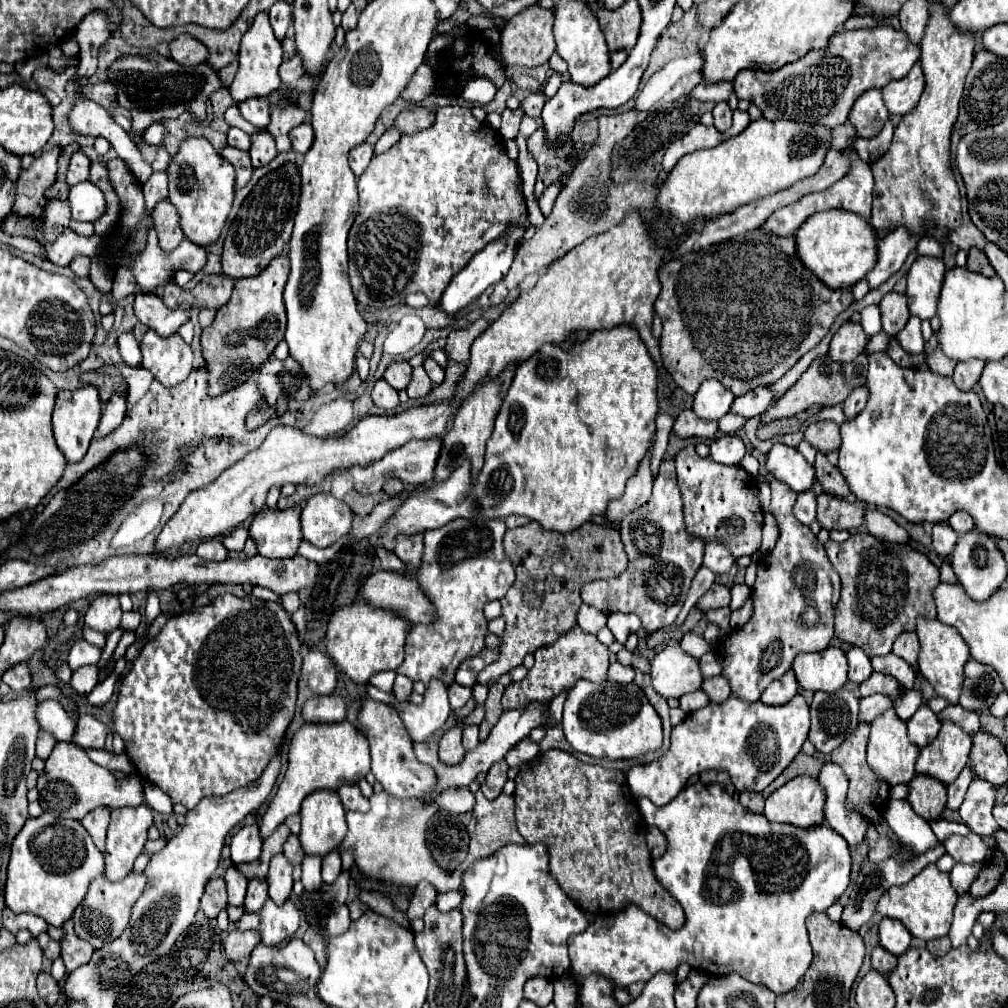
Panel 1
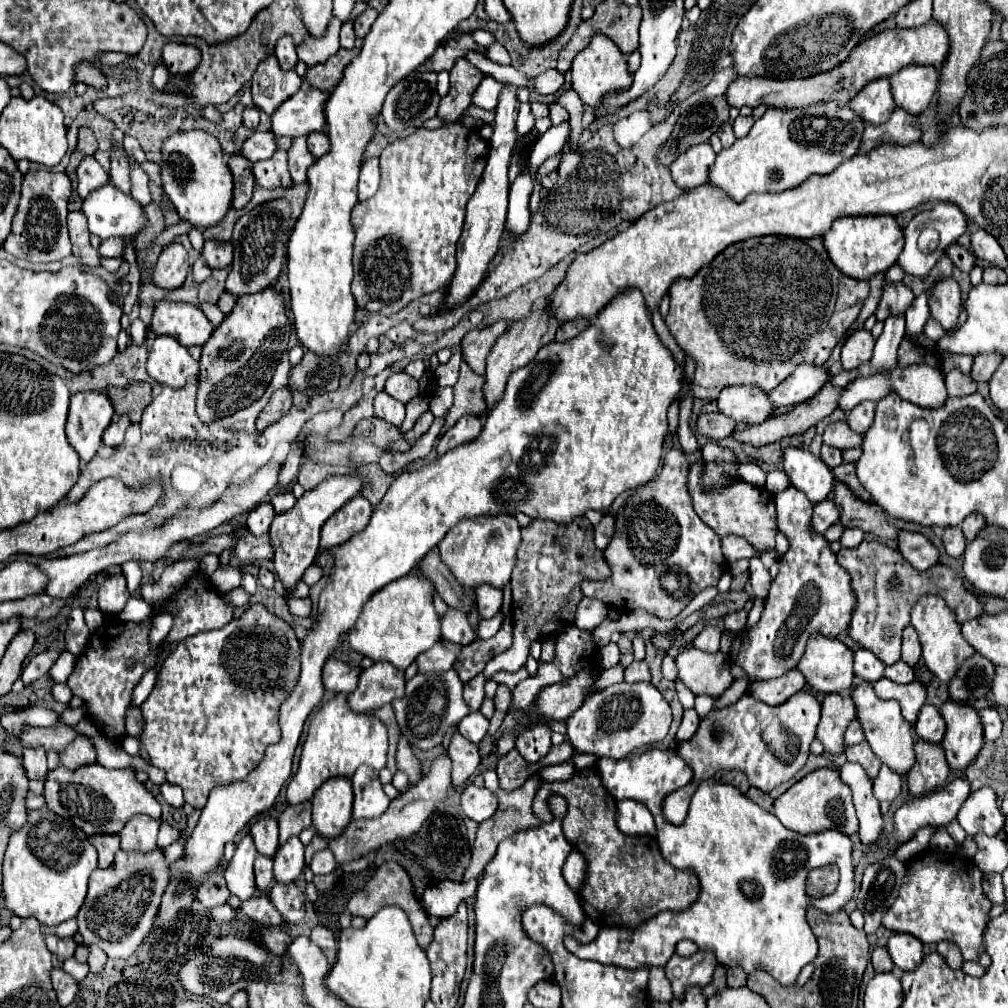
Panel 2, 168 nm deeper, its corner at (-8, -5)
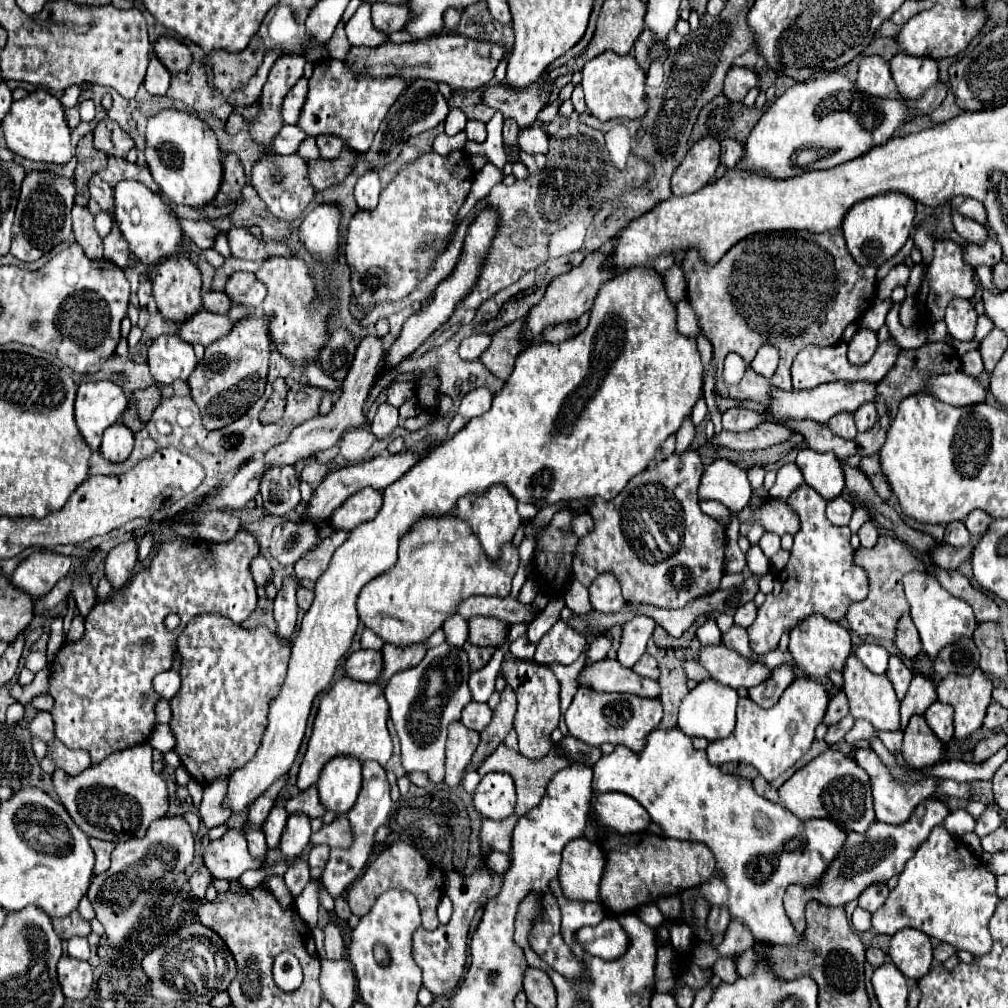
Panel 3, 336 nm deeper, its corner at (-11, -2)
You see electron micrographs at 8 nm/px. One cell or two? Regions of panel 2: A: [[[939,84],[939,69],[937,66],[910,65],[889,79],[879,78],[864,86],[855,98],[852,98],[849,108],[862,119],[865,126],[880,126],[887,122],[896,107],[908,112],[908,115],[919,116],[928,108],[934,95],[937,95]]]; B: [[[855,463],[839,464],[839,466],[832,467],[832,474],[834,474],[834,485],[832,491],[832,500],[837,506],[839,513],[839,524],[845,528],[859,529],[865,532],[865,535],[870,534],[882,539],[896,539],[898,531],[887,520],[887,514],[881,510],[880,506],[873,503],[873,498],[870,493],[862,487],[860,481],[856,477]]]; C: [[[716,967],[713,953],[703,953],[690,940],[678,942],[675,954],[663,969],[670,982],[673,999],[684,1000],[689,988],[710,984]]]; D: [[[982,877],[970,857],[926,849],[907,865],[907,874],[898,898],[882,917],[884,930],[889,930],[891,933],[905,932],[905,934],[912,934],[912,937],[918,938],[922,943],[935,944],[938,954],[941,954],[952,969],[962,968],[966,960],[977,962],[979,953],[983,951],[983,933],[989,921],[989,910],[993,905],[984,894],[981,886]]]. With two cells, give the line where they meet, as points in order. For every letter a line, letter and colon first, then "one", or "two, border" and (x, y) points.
A: two, border (889, 79), (890, 92), (893, 103), (896, 106)
B: two, border (835, 481), (841, 481), (859, 499), (872, 503)
C: two, border (698, 949), (689, 956), (680, 956), (675, 953)
D: two, border (936, 945), (943, 940), (951, 941), (959, 949), (965, 960)

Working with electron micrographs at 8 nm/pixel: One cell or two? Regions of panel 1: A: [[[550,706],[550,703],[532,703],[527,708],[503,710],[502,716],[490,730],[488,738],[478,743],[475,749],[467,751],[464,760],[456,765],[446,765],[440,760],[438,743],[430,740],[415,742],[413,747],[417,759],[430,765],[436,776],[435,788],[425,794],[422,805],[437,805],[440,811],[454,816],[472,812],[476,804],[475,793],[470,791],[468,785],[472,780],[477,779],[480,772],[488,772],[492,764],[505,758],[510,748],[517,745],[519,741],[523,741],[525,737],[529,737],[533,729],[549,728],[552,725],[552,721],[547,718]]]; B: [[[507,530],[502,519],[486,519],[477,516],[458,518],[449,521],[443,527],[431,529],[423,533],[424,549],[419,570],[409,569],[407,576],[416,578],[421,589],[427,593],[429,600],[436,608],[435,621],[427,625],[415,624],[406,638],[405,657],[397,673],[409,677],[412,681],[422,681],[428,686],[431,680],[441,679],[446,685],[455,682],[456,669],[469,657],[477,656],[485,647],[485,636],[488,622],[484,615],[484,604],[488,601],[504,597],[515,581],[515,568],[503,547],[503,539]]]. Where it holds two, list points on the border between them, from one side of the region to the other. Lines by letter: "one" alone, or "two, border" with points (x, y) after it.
A: two, border (467, 786), (452, 786), (444, 789), (434, 799), (435, 804)
B: one

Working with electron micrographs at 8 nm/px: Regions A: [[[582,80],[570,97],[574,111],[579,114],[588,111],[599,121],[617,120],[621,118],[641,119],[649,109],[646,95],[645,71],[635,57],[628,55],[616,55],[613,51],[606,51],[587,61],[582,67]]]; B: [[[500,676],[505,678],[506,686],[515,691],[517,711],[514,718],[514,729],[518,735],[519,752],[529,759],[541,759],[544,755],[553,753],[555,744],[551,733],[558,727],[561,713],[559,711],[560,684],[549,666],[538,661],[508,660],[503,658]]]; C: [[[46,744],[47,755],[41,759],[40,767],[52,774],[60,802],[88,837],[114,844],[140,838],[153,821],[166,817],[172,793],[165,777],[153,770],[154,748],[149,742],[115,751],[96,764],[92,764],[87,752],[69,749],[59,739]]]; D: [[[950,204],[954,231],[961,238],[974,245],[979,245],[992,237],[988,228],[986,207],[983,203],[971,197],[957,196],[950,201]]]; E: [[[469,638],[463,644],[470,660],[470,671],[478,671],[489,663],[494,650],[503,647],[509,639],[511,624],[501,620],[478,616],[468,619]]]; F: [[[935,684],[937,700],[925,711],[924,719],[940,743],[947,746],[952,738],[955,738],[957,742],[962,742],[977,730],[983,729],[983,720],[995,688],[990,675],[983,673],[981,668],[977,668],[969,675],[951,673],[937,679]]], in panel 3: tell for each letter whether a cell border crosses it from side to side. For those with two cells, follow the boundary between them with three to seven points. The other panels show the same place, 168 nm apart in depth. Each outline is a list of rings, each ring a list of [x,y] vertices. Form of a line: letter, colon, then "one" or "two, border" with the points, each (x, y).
A: two, border (581, 84), (583, 98), (588, 110)
B: one
C: two, border (91, 764), (78, 774), (73, 775), (61, 769), (55, 769), (51, 773)
D: two, border (952, 207), (968, 218), (987, 226)
E: two, border (468, 640), (474, 644), (491, 646), (494, 649)
F: two, border (937, 700), (947, 703), (953, 712), (954, 737)

